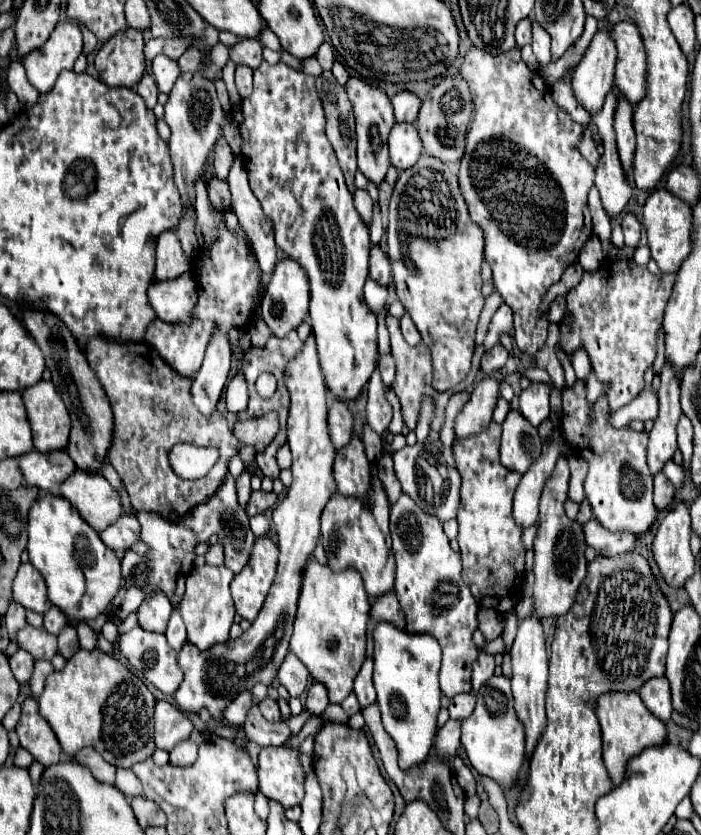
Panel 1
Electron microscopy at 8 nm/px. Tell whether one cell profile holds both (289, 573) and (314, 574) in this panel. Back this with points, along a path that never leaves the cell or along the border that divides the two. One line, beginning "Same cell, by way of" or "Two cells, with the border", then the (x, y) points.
Two cells, with the border (290, 652), (290, 640), (298, 609), (298, 596), (301, 594), (302, 572), (305, 572), (306, 564), (309, 564), (309, 561), (313, 558)

